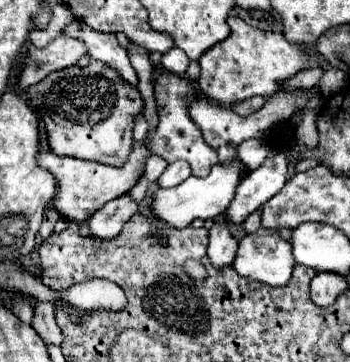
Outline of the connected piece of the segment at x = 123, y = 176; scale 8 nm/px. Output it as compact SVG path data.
M135 142L128 161L118 169L112 165L104 165L98 161L88 159L74 159L74 157L58 157L50 151L42 151L38 155L38 163L46 167L58 179L58 195L56 195L56 209L62 217L74 221L86 221L98 209L102 209L108 201L126 194L137 183L143 174L143 165L150 155L150 151L140 142Z

